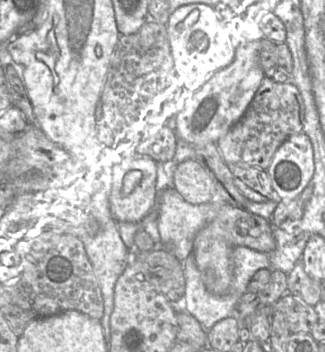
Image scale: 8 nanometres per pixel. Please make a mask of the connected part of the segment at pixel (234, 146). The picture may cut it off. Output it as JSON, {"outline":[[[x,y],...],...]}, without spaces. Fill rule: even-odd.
{"outline":[[[264,76],[244,115],[216,145],[227,164],[249,165],[266,170],[284,141],[300,132],[303,132],[303,125],[296,88],[290,82],[276,82]]]}

